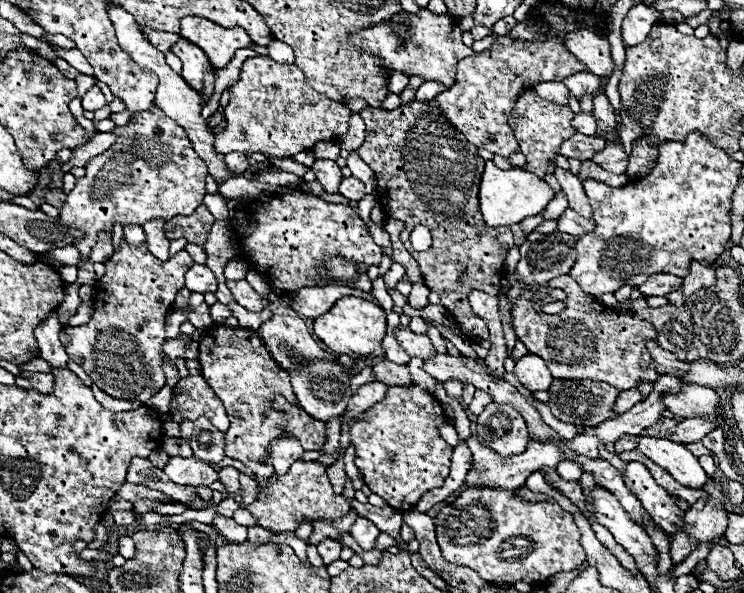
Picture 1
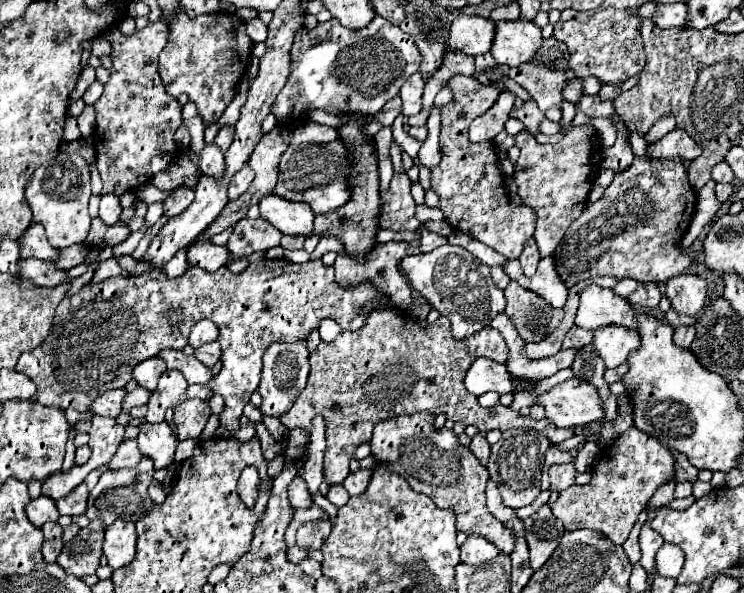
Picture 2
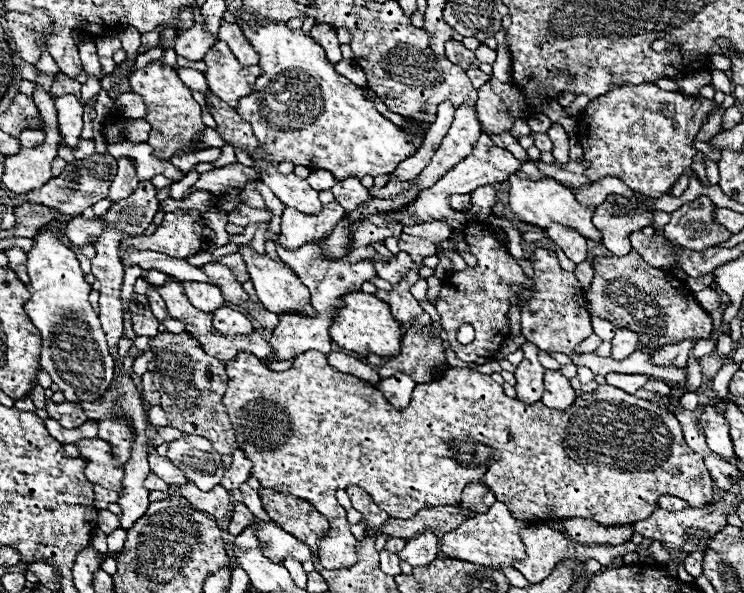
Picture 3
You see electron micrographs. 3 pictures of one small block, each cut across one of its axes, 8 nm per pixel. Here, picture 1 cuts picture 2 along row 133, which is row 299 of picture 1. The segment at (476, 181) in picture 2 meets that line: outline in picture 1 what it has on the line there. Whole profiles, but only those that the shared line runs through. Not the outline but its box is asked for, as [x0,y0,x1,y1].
[358,100,514,338]

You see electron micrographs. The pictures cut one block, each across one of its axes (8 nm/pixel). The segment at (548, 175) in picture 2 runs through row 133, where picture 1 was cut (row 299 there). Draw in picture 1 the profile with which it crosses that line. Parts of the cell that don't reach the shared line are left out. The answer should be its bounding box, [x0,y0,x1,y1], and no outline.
[514,274,660,390]

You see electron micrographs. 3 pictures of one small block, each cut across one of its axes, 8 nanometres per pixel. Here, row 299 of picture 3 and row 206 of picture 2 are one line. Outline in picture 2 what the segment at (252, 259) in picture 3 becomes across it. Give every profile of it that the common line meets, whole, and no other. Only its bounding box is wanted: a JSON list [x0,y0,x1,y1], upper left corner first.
[260,194,314,234]

